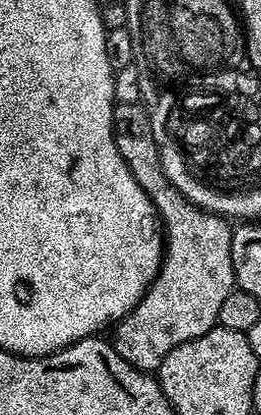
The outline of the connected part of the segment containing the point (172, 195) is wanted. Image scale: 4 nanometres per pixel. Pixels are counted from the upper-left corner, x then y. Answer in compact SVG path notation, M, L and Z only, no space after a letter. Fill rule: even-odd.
M114 121L113 137L119 148L119 154L123 158L123 162L127 162L131 174L135 174L139 186L143 186L147 198L151 198L151 202L157 207L157 214L161 218L163 229L163 255L161 268L157 271L157 277L154 278L153 284L145 291L141 301L116 325L117 337L112 337L111 343L113 349L123 359L131 362L131 366L135 366L140 372L153 374L163 362L163 358L167 354L171 354L171 350L175 350L175 346L179 346L183 342L191 342L195 338L207 334L207 330L218 327L219 310L223 307L227 294L233 292L237 282L231 262L231 238L234 225L225 217L205 212L199 206L185 199L183 194L161 172L161 165L158 164L159 148L156 143L149 145L147 150L133 150L132 144L127 142L127 138L122 132L121 121Z

